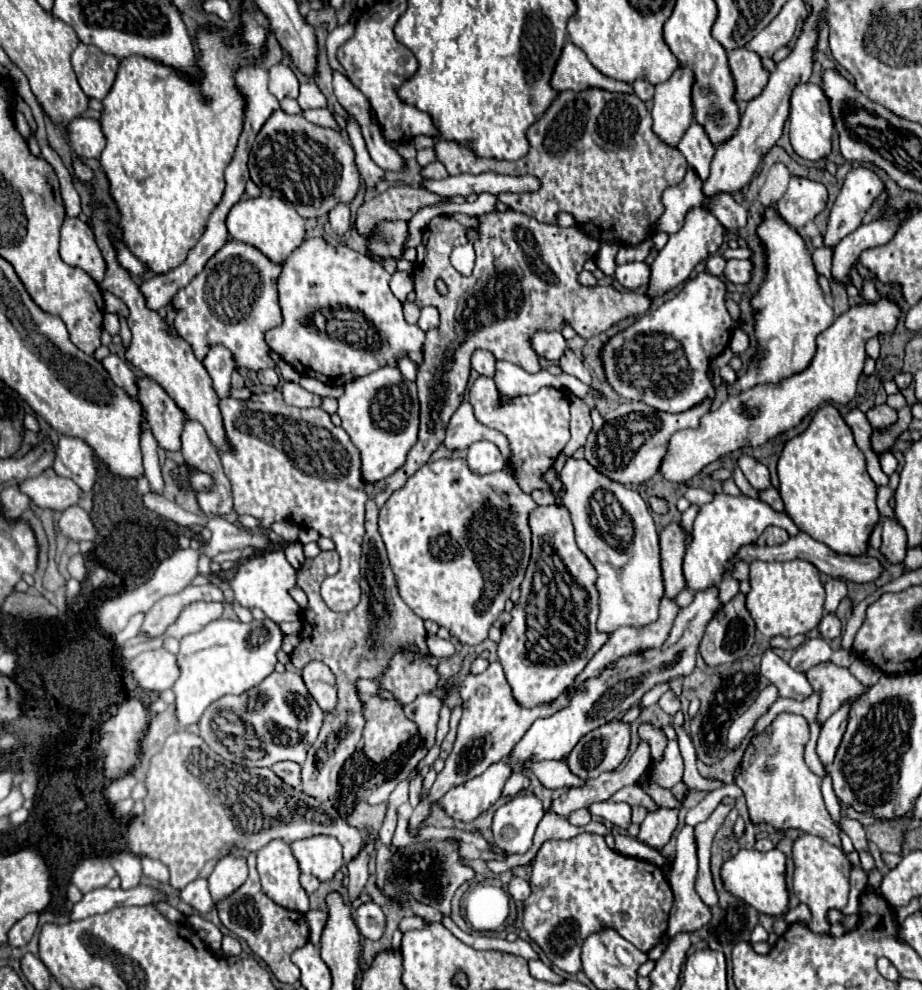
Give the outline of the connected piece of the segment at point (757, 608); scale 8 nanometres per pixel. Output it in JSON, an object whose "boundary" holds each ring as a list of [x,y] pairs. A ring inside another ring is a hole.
{"boundary":[[[806,560],[790,562],[752,562],[750,564],[750,594],[746,606],[756,622],[756,628],[766,636],[796,636],[808,634],[824,616],[824,586],[820,572]]]}

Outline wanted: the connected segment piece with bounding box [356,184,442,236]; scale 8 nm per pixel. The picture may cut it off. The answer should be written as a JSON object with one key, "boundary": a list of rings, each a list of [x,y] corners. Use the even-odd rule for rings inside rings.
{"boundary":[[[406,184],[390,186],[386,192],[376,194],[358,208],[356,228],[362,236],[368,236],[380,220],[408,220],[408,212],[418,212],[424,206],[432,206],[440,196]]]}

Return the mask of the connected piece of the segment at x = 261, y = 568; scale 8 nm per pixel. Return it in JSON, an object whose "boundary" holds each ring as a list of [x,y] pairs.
{"boundary":[[[280,550],[262,552],[262,554],[248,558],[246,562],[242,562],[238,566],[234,578],[228,580],[228,586],[234,594],[236,604],[240,604],[248,610],[260,608],[270,620],[276,620],[278,624],[294,622],[300,618],[300,608],[290,596],[290,590],[296,586],[296,570],[292,568],[292,564],[286,560],[286,556]]]}

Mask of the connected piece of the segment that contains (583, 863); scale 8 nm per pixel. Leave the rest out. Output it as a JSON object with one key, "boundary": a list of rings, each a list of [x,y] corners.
{"boundary":[[[598,834],[544,842],[532,866],[530,886],[532,894],[524,902],[524,930],[552,964],[568,974],[582,968],[582,940],[604,928],[616,930],[640,952],[650,952],[668,928],[668,912],[674,902],[662,868],[610,850]]]}

